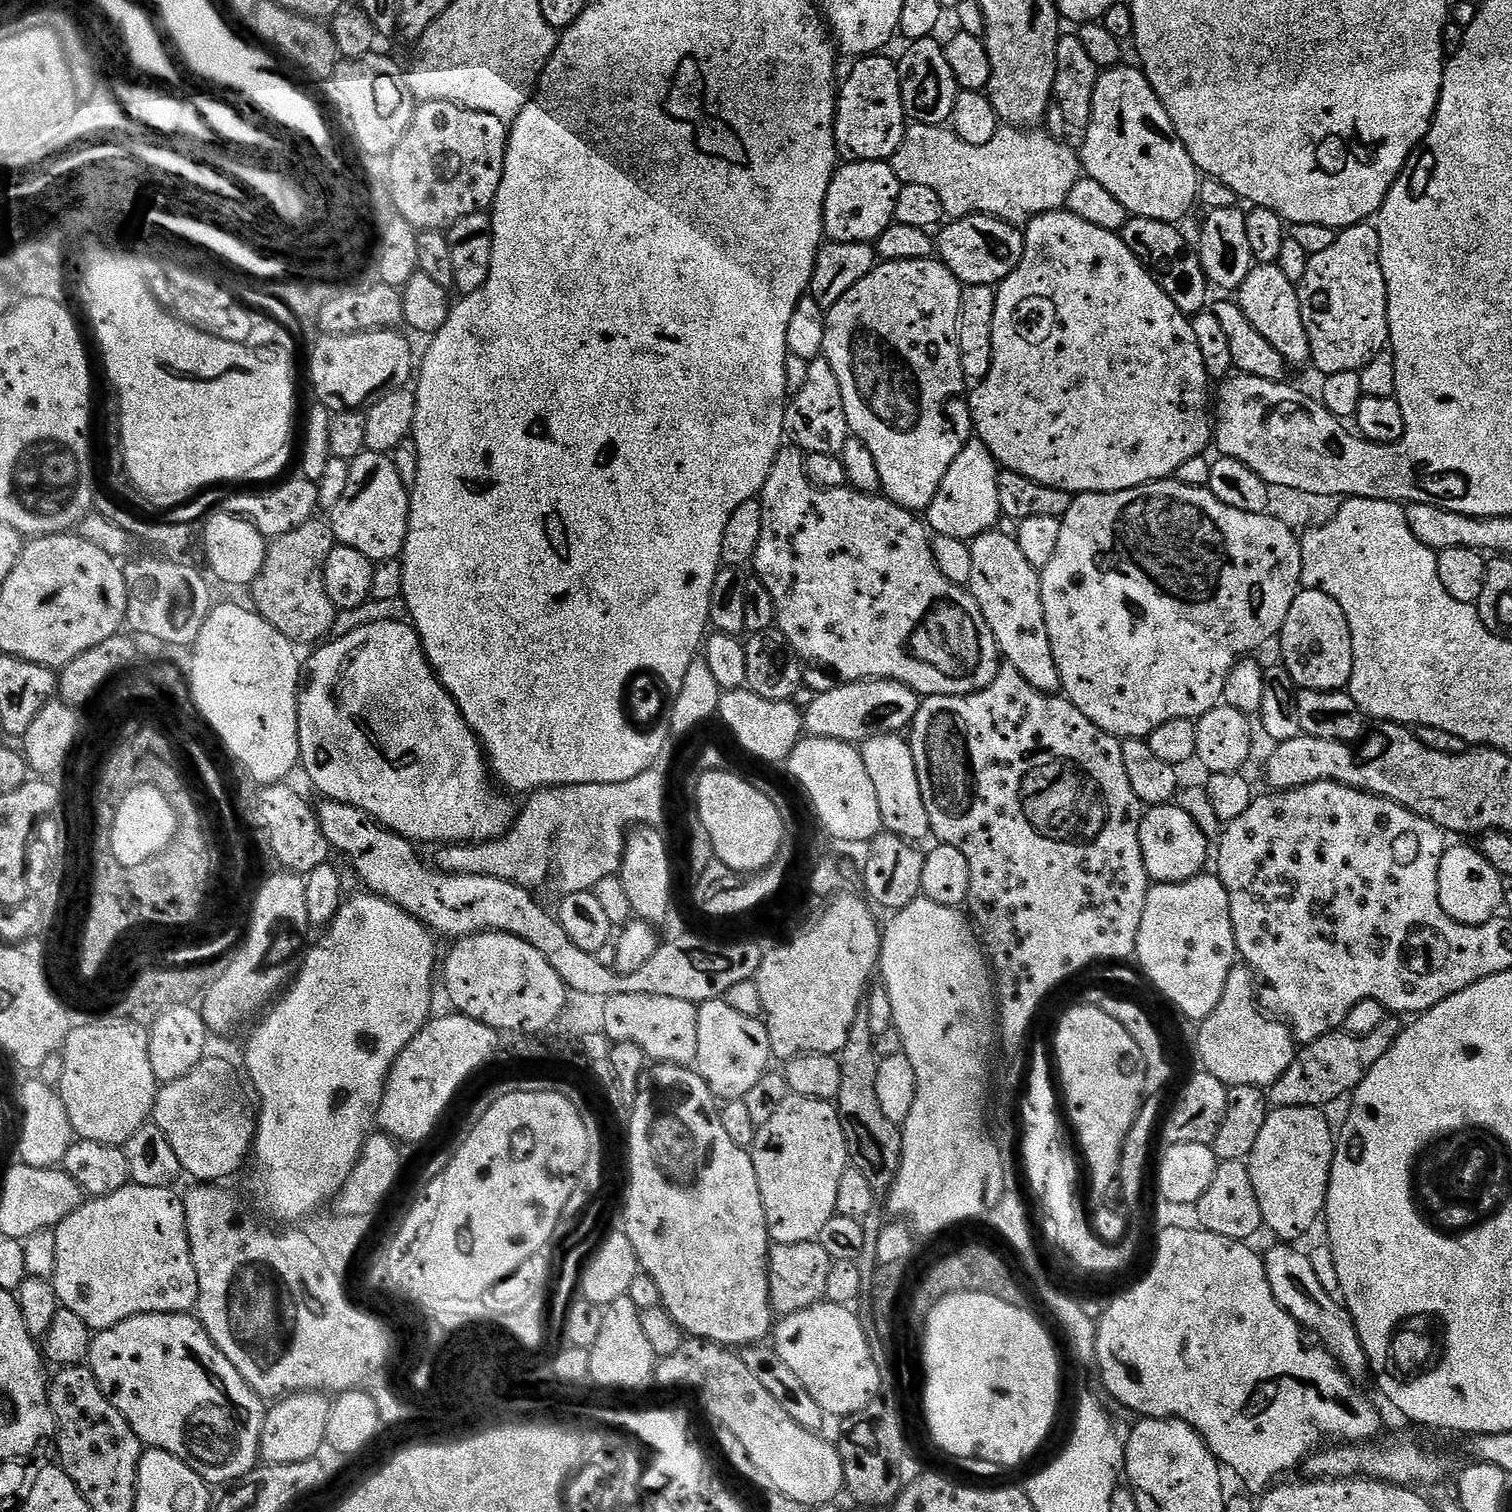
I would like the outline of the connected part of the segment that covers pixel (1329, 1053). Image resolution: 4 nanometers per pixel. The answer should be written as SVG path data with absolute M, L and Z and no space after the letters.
M1388 1018L1378 1030L1365 1036L1353 1036L1347 1030L1337 1030L1318 1038L1313 1044L1305 1044L1297 1051L1294 1062L1278 1082L1267 1089L1268 1103L1272 1108L1319 1108L1332 1104L1339 1096L1347 1097L1356 1091L1362 1078L1390 1050L1390 1046L1400 1035L1402 1024L1399 1019Z

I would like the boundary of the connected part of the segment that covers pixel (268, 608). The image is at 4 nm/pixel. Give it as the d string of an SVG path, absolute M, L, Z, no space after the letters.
M320 518L307 520L302 526L275 537L269 543L266 562L262 562L262 570L258 578L254 578L254 582L250 585L251 607L263 620L270 622L270 626L274 626L278 634L285 636L294 645L319 645L329 635L327 632L336 624L338 610L334 602L330 602L330 594L326 594L326 582L324 581L326 558L330 558L330 550L335 547L337 547L337 542L336 537L332 534L331 523L324 521L323 524Z

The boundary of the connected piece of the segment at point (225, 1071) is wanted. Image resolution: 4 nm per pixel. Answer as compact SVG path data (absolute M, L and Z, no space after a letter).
M211 1056L201 1060L194 1070L190 1070L190 1074L163 1085L157 1091L150 1117L151 1123L166 1134L166 1142L170 1142L174 1149L181 1173L188 1175L189 1172L196 1182L224 1182L227 1176L234 1175L243 1166L244 1159L249 1159L252 1146L256 1143L258 1112L250 1096L248 1101L235 1066L220 1056Z

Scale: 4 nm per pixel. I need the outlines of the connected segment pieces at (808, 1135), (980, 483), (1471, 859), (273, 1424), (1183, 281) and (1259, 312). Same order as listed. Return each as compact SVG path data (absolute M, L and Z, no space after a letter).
M788 1095L786 1102L782 1102L781 1108L770 1117L770 1122L757 1127L750 1151L758 1190L762 1194L762 1206L766 1210L769 1241L772 1244L793 1244L819 1238L822 1226L836 1215L838 1182L850 1167L847 1135L836 1104L830 1100Z
M979 438L969 439L968 444L954 458L950 470L946 470L946 478L942 478L942 486L938 486L938 494L926 509L926 523L936 536L956 538L971 542L983 532L993 531L1002 520L1000 503L998 502L998 478L1001 469L990 450Z
M1456 844L1445 847L1444 857L1438 866L1438 902L1442 910L1459 924L1484 924L1487 920L1497 919L1504 908L1506 895L1505 877L1501 876L1490 862L1480 853L1479 847Z
M295 1392L277 1400L264 1413L260 1460L265 1465L290 1464L314 1460L318 1448L327 1441L326 1426L330 1422L332 1400L322 1392Z
M1132 216L1124 225L1122 235L1126 246L1130 246L1130 250L1143 262L1148 273L1156 279L1158 286L1162 286L1170 302L1174 302L1178 310L1182 310L1185 316L1191 318L1209 307L1210 285L1197 249L1188 245L1187 238L1179 232L1180 230L1175 224L1158 222L1145 216Z
M1256 264L1252 267L1238 290L1238 303L1250 326L1254 326L1254 330L1258 330L1258 334L1262 334L1262 338L1266 338L1266 342L1270 342L1270 346L1282 354L1285 364L1307 365L1311 361L1310 338L1306 338L1306 326L1302 326L1297 285L1282 274L1277 264Z

